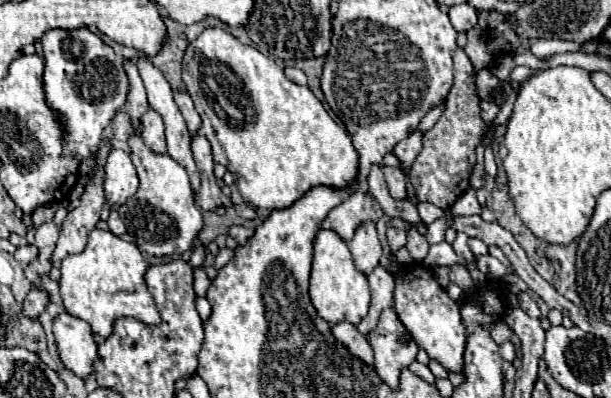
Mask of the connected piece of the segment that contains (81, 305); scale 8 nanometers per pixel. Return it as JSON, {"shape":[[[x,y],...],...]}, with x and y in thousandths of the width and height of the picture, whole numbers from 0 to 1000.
{"shape":[[[149,578],[139,628],[133,638],[110,643],[100,658],[97,719],[106,779],[123,799],[139,804],[149,829],[169,849],[182,839],[185,804],[198,794],[214,794],[237,814],[260,814],[264,794],[234,704],[241,673],[244,663],[218,608],[208,608],[178,578]]]}

